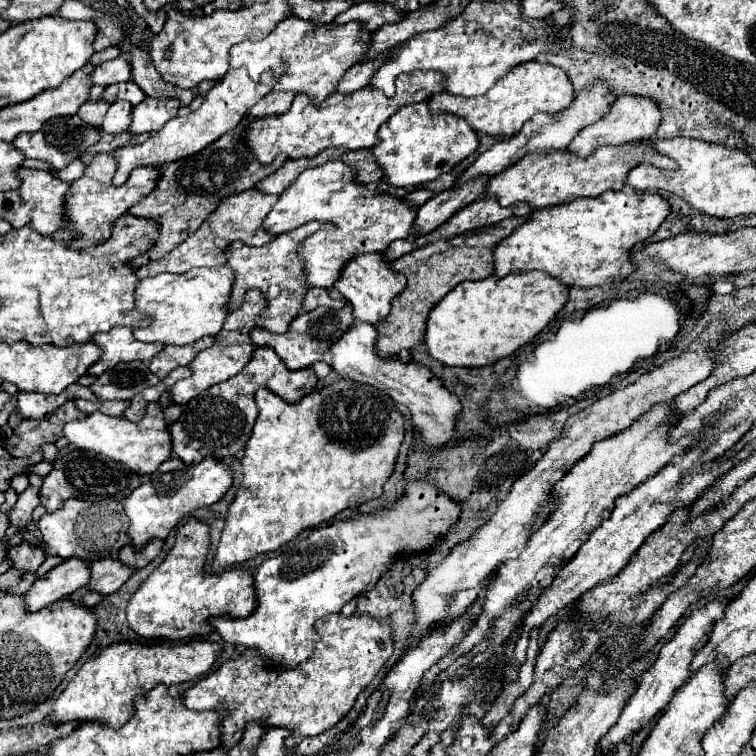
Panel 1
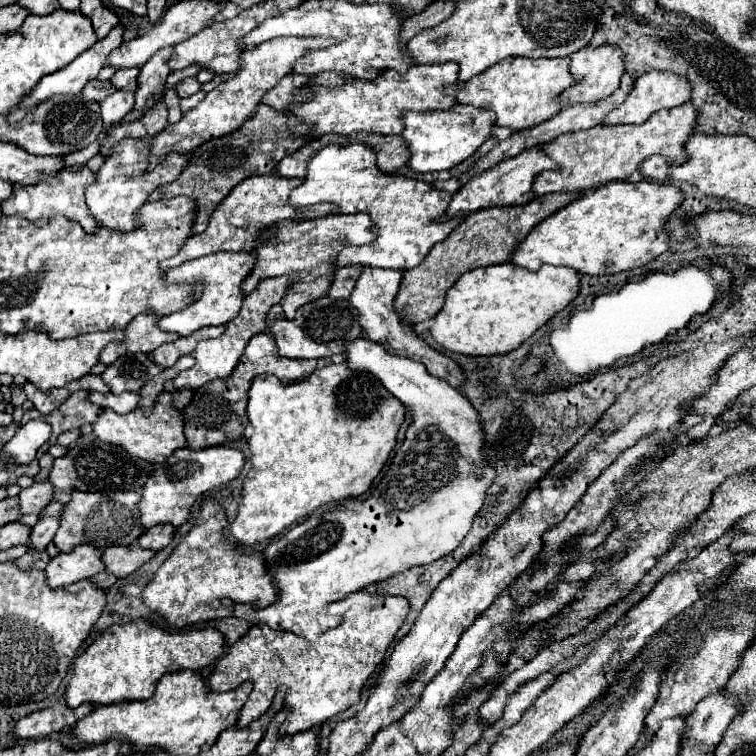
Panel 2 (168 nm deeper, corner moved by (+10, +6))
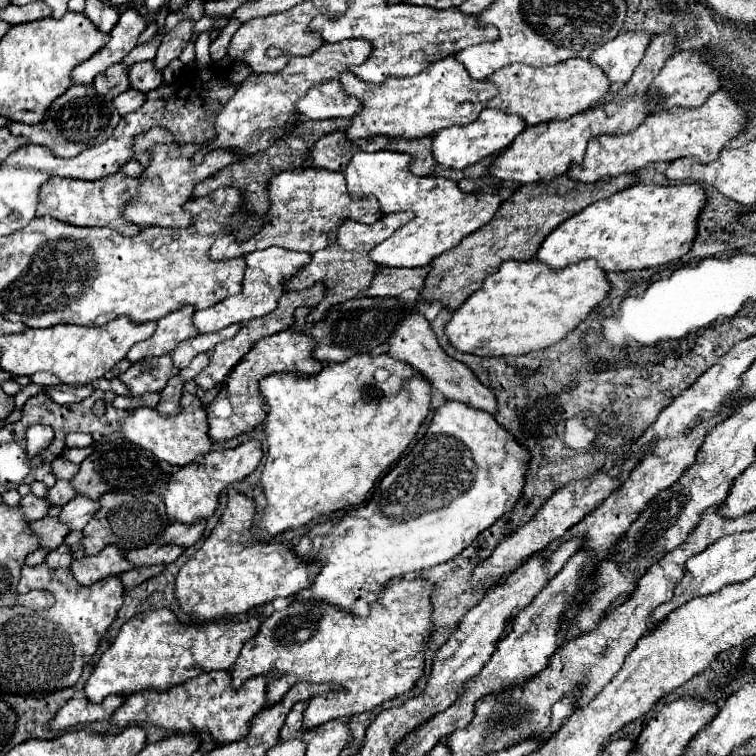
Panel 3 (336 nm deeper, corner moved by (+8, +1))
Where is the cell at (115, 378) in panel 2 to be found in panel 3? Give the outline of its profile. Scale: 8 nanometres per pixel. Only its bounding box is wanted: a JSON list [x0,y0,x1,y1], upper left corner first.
[119,357,179,397]

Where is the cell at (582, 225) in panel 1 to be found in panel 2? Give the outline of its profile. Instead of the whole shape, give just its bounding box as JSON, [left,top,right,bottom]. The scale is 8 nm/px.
[513,182,683,276]

